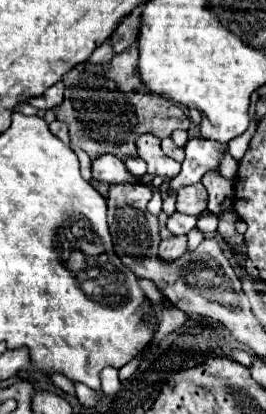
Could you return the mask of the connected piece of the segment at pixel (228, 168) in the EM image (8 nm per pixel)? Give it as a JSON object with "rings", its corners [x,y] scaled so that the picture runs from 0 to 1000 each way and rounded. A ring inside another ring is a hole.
{"rings":[[[850,367],[823,399],[823,411],[831,423],[850,432],[880,432],[895,411],[895,391],[883,389],[857,367]]]}

